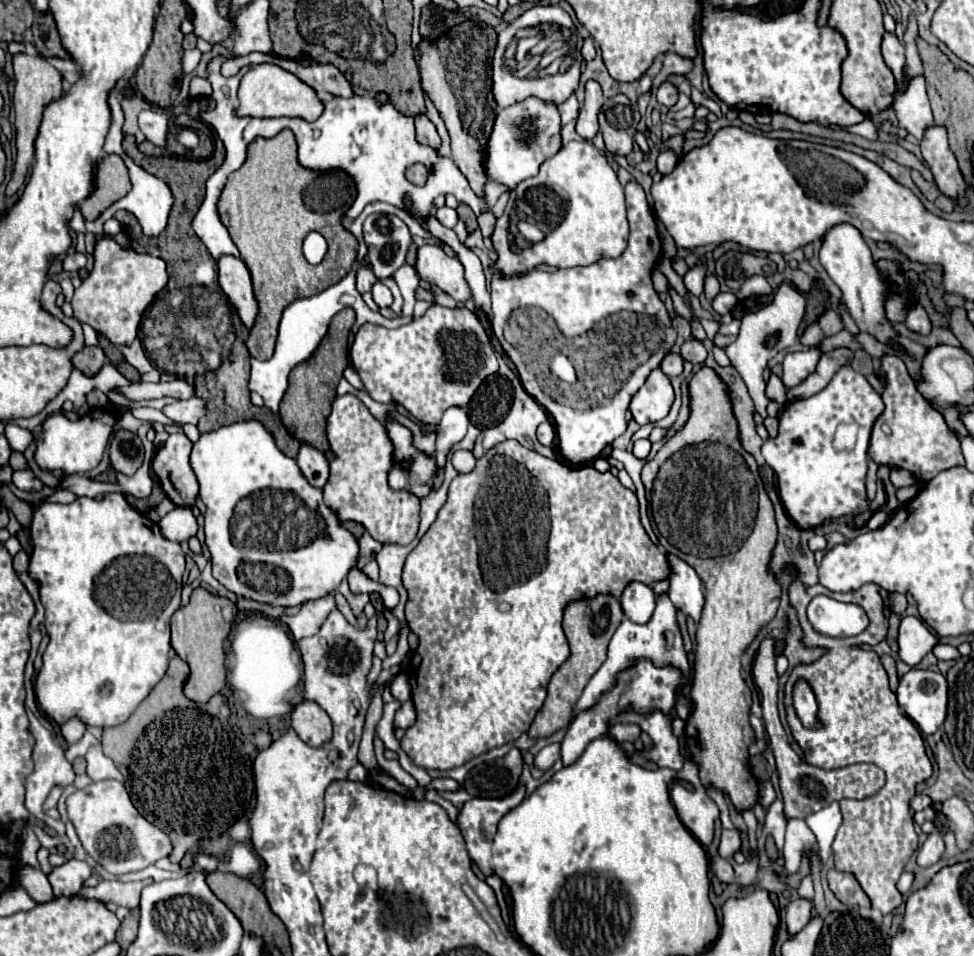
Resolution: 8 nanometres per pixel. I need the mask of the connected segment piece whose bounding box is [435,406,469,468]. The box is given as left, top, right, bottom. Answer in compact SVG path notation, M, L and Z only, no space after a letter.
M449 408L445 410L439 426L437 426L437 448L435 448L435 458L439 468L445 466L447 456L453 452L453 446L459 444L465 434L467 434L469 418L463 408Z

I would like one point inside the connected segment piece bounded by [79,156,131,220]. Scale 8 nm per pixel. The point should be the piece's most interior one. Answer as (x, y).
(112, 181)

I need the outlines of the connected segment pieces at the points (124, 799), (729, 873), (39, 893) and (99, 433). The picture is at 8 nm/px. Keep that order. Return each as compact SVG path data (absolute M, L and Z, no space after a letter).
M99 780L67 796L67 816L87 854L111 874L143 870L171 852L171 840L157 826L149 824L133 806L123 782Z
M715 856L715 858L713 858L713 872L715 872L717 880L723 882L723 884L731 884L733 878L735 878L733 866L731 866L727 860L723 860L721 856Z
M19 866L19 884L29 892L29 896L35 902L49 902L53 900L53 888L47 880L47 876L41 870L35 870L31 866Z
M93 408L89 414L85 414L83 418L75 420L75 422L67 420L61 414L49 416L43 424L41 434L35 438L37 464L49 472L61 470L61 472L65 472L65 476L83 474L83 472L93 470L103 458L107 440L113 430L113 422L115 422L115 416L107 410L101 410L101 408Z

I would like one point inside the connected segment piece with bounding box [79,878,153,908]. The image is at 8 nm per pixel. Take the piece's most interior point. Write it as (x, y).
(122, 893)

